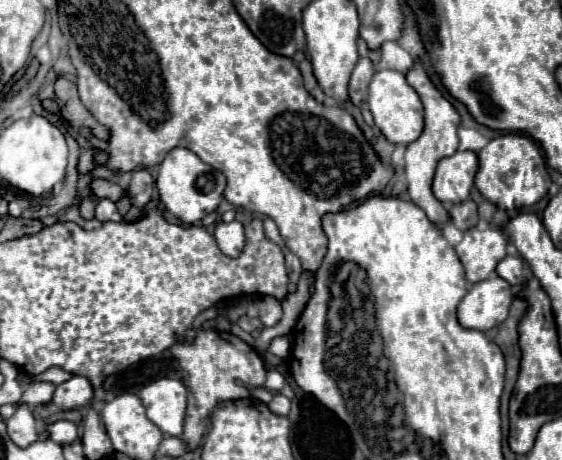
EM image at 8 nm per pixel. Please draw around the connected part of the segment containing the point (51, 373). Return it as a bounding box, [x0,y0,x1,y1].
[36,367,72,385]

